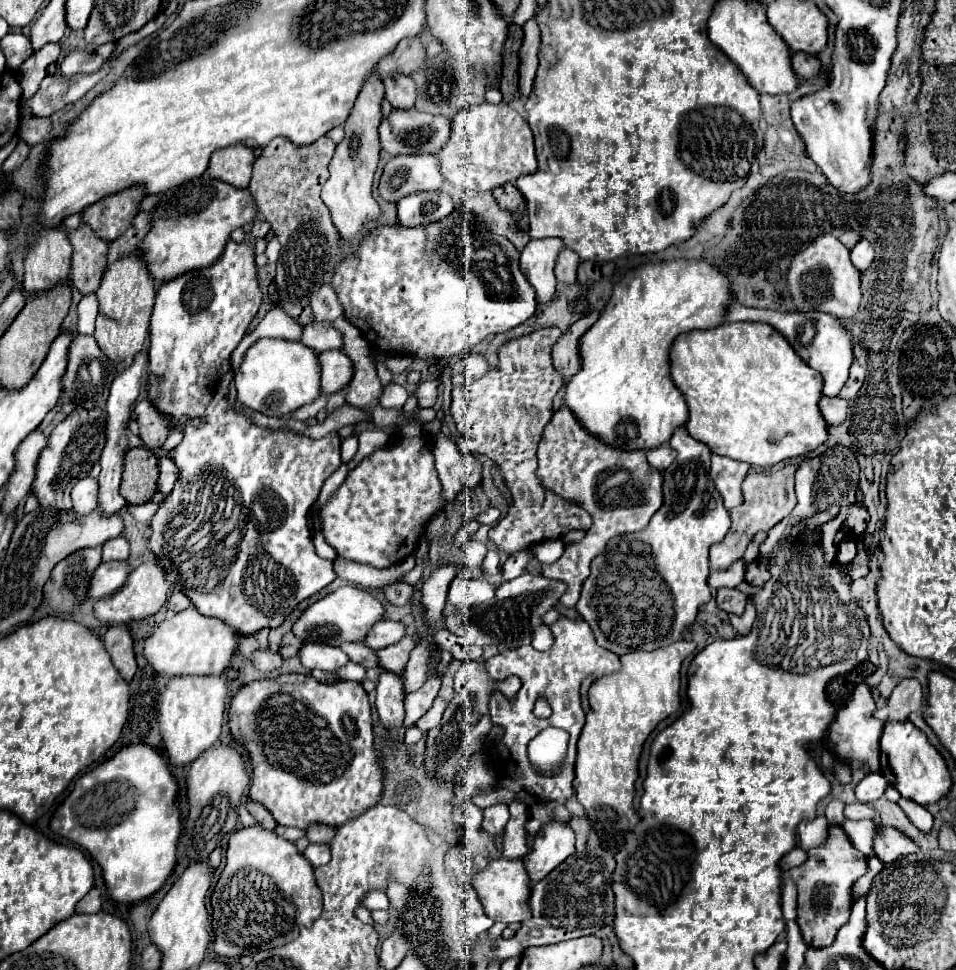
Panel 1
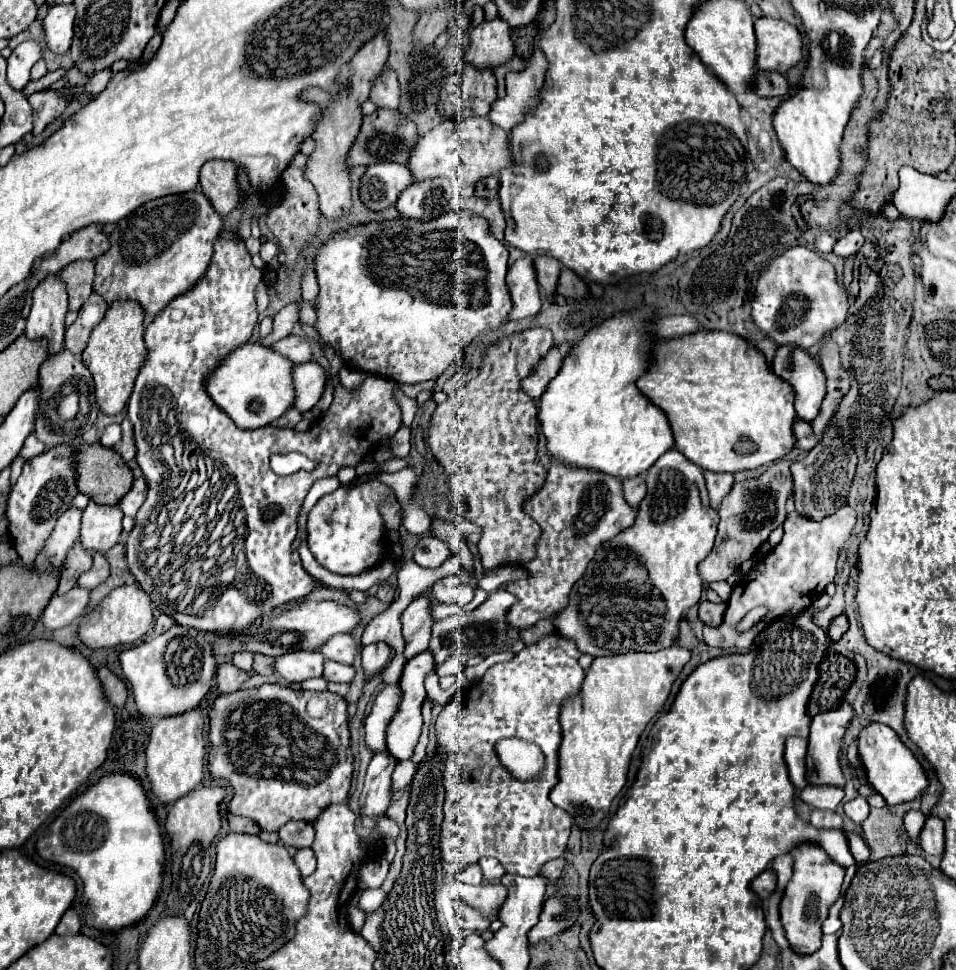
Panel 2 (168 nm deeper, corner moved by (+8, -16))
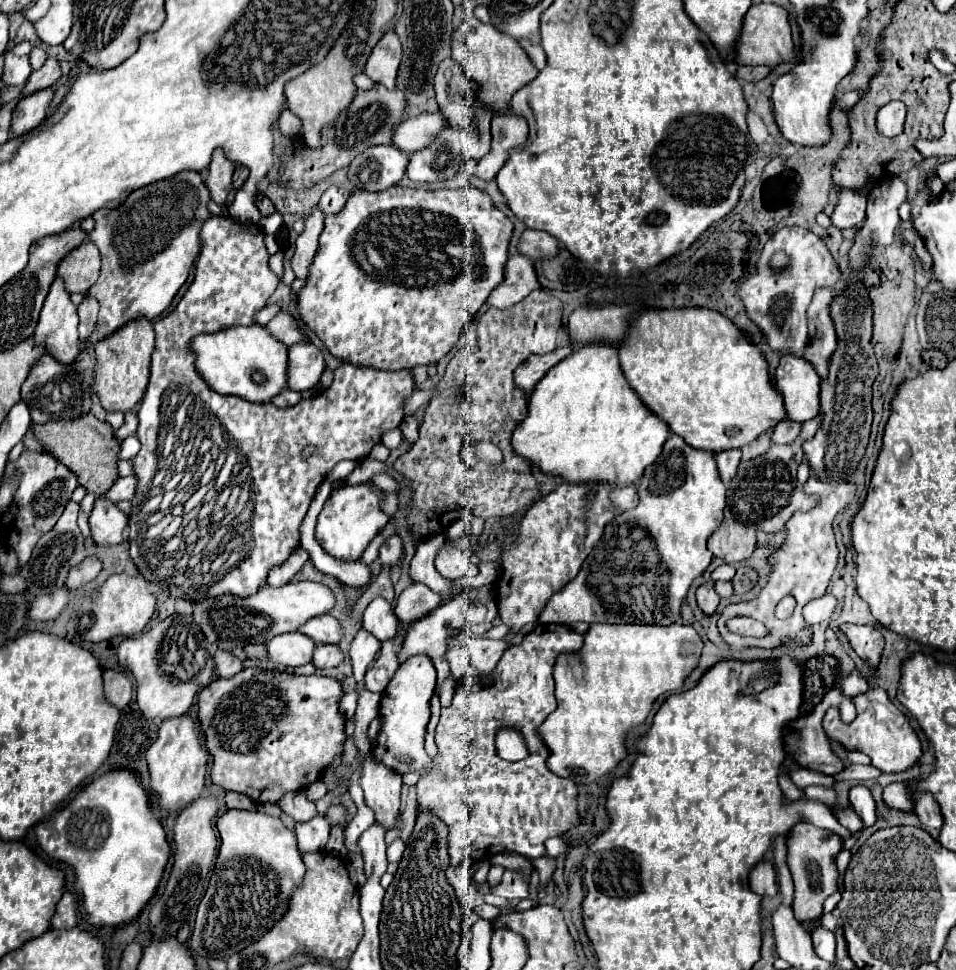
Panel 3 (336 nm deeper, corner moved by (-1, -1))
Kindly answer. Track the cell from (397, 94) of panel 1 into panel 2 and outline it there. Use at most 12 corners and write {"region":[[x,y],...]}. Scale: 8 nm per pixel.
{"region":[[391,68],[373,84],[369,100],[377,108],[397,110],[397,76]]}

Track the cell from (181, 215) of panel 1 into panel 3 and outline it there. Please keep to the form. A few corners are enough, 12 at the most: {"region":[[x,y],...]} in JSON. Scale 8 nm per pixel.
{"region":[[196,171],[98,209],[92,349],[158,319],[200,253]]}

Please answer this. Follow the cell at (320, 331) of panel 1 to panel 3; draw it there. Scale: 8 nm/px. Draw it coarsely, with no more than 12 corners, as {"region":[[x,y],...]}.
{"region":[[284,309],[266,325],[288,347],[302,341],[296,319]]}

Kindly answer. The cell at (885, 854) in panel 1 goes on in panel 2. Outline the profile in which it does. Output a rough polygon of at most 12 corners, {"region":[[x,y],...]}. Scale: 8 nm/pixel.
{"region":[[847,834],[857,864],[869,862],[871,848],[859,834]]}

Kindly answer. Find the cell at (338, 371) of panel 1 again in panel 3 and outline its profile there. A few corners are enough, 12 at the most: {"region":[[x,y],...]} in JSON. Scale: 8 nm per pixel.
{"region":[[316,345],[288,351],[288,387],[312,389],[324,371]]}

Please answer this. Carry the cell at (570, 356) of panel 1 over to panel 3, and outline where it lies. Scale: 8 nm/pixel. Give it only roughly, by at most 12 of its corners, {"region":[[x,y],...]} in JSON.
{"region":[[558,347],[546,355],[532,355],[514,373],[518,389],[532,393],[536,383],[572,347]]}

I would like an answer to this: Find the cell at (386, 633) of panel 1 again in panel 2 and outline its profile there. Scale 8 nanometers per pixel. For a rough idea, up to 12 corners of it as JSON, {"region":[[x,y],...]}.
{"region":[[351,634],[333,636],[321,654],[341,664],[353,664],[361,644]]}

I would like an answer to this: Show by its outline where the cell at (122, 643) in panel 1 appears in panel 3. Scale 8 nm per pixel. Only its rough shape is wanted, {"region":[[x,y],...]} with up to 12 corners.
{"region":[[104,671],[106,701],[122,711],[132,699],[130,677]]}

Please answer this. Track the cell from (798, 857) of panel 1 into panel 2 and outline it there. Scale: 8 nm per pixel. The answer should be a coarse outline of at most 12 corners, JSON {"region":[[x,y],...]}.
{"region":[[767,868],[751,882],[761,900],[773,894],[777,874]]}

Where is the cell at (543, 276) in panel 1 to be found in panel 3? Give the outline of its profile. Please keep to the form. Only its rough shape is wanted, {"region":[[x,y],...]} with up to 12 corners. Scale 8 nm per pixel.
{"region":[[508,257],[504,281],[488,297],[496,309],[520,303],[540,283],[532,261]]}

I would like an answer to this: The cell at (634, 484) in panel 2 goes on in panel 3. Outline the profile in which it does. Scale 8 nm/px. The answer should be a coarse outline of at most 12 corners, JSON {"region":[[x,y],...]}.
{"region":[[636,487],[612,491],[610,501],[618,511],[638,505]]}

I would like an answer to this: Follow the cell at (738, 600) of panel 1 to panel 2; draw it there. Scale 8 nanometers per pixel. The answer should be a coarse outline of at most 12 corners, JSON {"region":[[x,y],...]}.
{"region":[[699,604],[699,618],[709,626],[719,626],[725,604]]}

